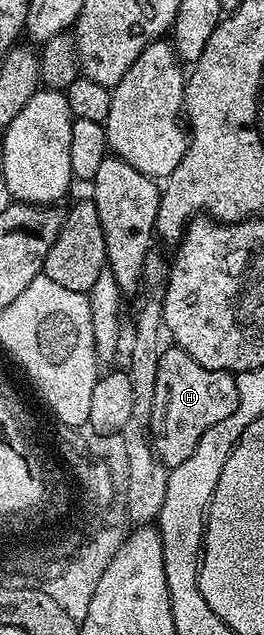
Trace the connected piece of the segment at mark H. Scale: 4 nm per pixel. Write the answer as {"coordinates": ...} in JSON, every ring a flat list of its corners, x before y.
{"coordinates":[[170,346,163,351,156,370,152,443,157,459,167,469,180,466,196,450,196,442,216,422,224,422,236,410,235,373,208,370,188,355,183,348]]}

